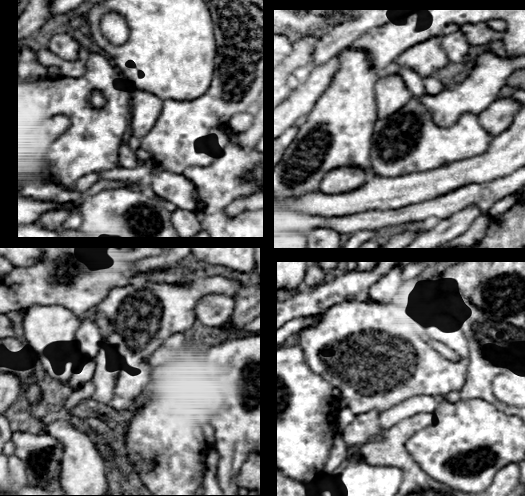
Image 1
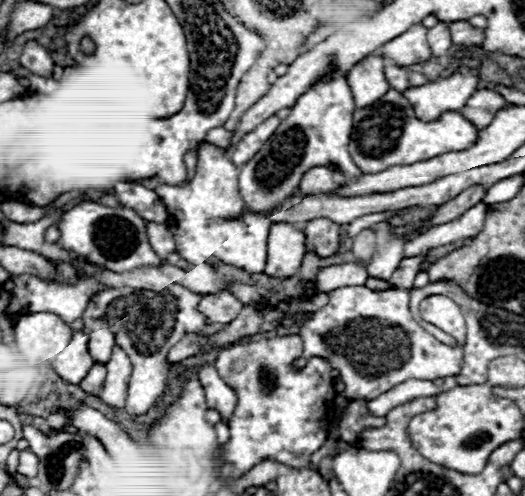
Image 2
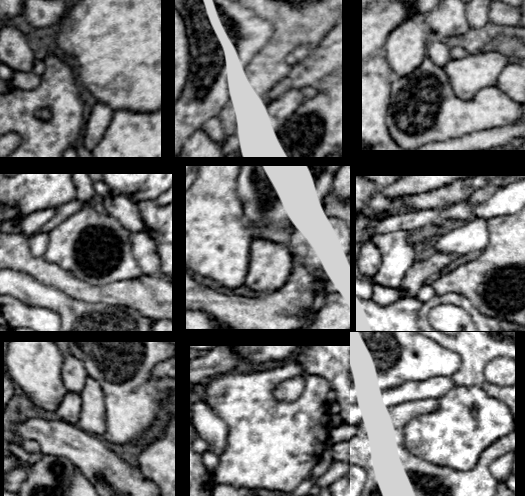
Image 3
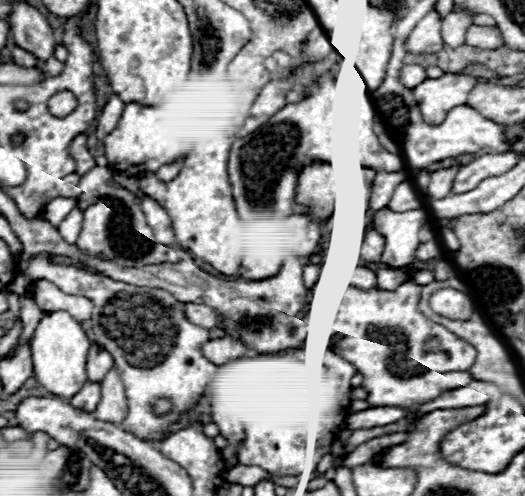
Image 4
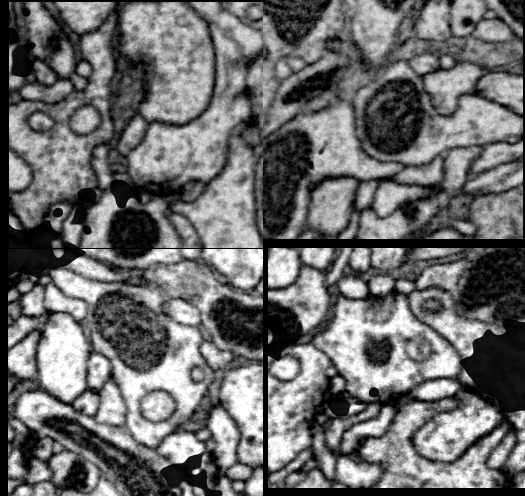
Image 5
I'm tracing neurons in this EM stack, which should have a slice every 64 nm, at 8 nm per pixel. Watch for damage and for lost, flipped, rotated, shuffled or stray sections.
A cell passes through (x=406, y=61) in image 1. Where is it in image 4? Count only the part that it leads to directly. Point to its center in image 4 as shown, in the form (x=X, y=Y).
(x=427, y=39)

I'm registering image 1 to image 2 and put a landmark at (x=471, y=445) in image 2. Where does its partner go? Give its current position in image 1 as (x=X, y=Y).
(x=475, y=462)

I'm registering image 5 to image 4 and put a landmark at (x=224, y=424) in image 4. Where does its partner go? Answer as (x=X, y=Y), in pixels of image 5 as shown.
(x=217, y=423)

